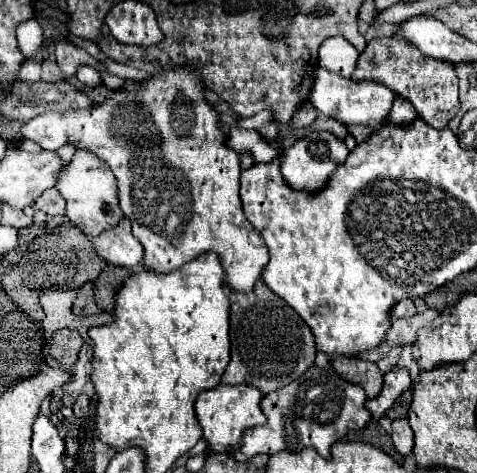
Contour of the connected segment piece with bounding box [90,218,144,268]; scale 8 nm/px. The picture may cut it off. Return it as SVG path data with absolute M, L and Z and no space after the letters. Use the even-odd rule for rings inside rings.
M122 218L122 222L114 226L114 230L106 230L106 234L98 234L98 238L90 238L90 242L94 244L96 254L108 264L134 268L142 262L144 256L144 248L134 238L128 218Z

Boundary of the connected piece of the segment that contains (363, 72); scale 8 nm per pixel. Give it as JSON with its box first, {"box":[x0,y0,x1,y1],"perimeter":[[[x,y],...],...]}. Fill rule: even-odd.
{"box":[352,38,460,128],"perimeter":[[[398,38],[370,40],[356,62],[352,80],[380,82],[400,98],[408,98],[418,110],[418,116],[434,128],[448,128],[448,122],[460,110],[459,81],[454,72],[454,64],[428,58],[420,54],[420,50],[412,48],[412,44],[402,42]]]}

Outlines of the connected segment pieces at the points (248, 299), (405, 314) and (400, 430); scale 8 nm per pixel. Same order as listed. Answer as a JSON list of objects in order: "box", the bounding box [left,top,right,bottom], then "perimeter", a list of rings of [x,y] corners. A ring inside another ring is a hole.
[{"box":[222,280,316,394],"perimeter":[[[258,280],[254,290],[248,294],[230,292],[230,342],[232,342],[232,360],[222,376],[224,384],[252,384],[260,388],[264,394],[270,394],[278,390],[284,384],[290,384],[292,380],[300,378],[308,368],[314,366],[316,358],[316,342],[314,334],[308,328],[308,324],[274,292],[268,290],[268,286]]]},{"box":[390,300,416,318],"perimeter":[[[402,300],[402,302],[396,302],[390,310],[390,316],[392,318],[410,318],[416,314],[416,308],[414,308],[414,302],[412,300]]]},{"box":[392,418,414,456],"perimeter":[[[398,418],[392,422],[392,440],[394,440],[394,446],[396,450],[402,454],[402,456],[408,456],[412,454],[412,446],[414,446],[414,440],[412,440],[412,428],[408,424],[406,418]]]}]

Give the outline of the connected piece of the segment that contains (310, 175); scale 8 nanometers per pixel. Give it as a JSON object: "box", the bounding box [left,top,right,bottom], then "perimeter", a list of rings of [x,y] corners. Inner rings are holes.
{"box":[282,130,348,192],"perimeter":[[[320,130],[320,132],[310,132],[308,136],[302,136],[292,148],[286,150],[286,154],[282,156],[282,176],[286,178],[286,182],[294,188],[294,190],[308,190],[308,192],[316,192],[320,188],[324,188],[326,180],[330,178],[330,174],[336,170],[336,166],[340,166],[344,160],[348,158],[348,148],[344,144],[344,140],[340,140],[338,136]]]}

